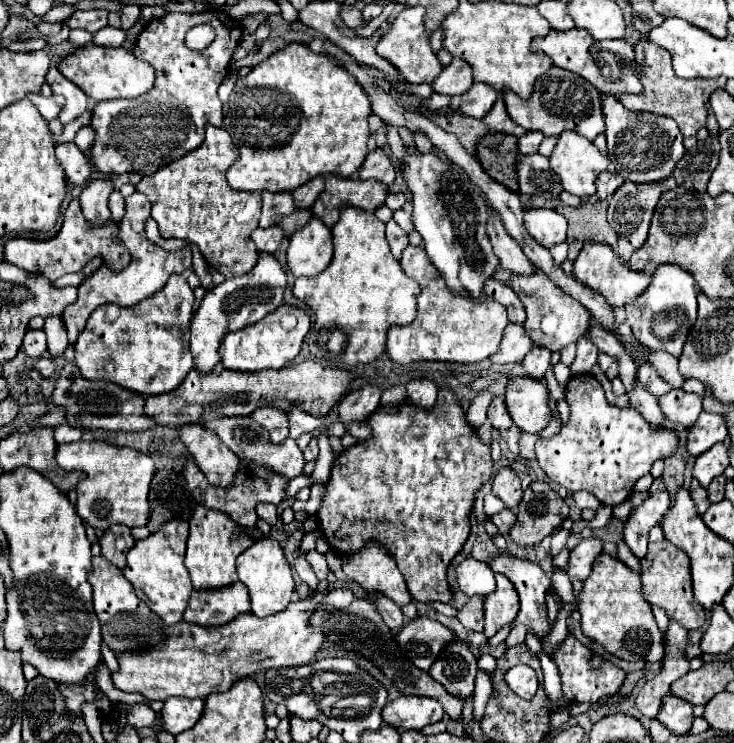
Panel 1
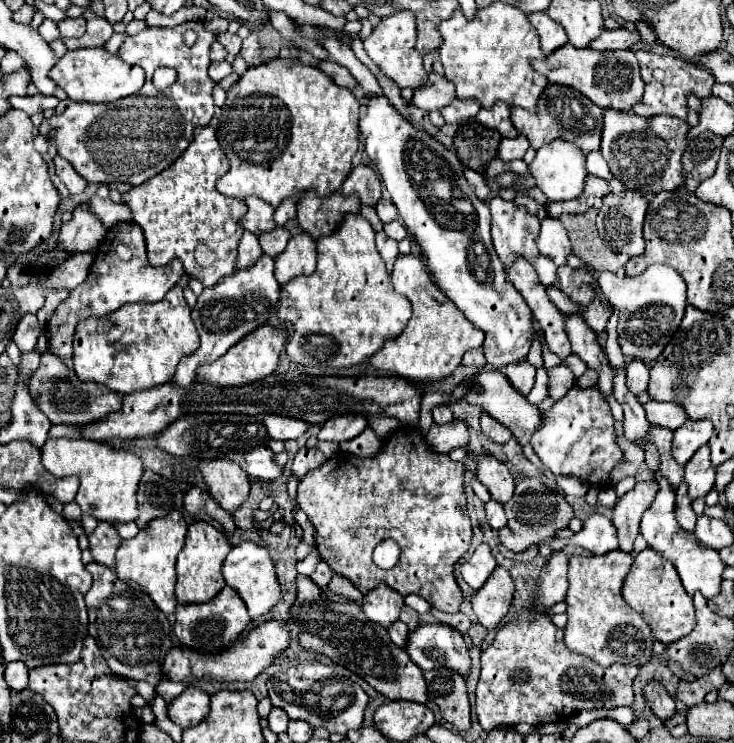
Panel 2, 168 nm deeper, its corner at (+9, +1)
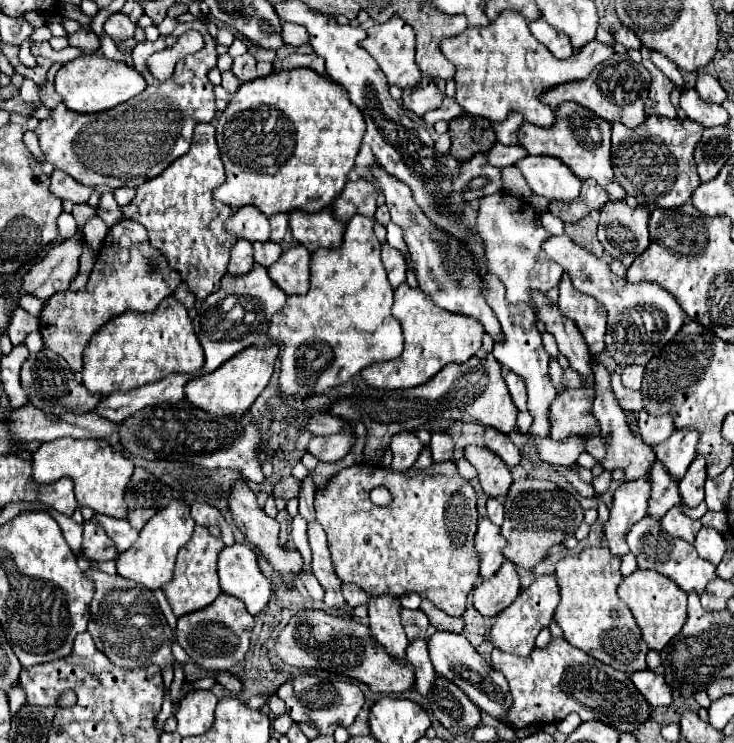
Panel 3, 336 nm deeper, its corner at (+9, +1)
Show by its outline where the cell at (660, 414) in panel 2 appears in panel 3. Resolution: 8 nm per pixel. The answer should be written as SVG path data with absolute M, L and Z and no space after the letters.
M638 411L634 415L636 419L636 433L642 437L642 441L650 447L660 445L662 441L666 441L672 435L672 419L668 419L666 415L662 417L654 417L648 415L646 411Z

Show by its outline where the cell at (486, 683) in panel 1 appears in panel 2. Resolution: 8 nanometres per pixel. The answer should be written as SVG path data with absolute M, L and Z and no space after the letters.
M496 567L488 577L484 587L472 595L472 609L478 621L490 631L496 629L498 623L510 611L514 599L514 583L506 569Z

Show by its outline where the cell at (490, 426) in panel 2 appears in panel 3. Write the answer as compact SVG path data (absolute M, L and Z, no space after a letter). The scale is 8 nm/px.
M486 429L486 447L490 451L494 451L506 465L514 467L520 463L522 459L522 453L520 449L500 431L492 431L492 429Z

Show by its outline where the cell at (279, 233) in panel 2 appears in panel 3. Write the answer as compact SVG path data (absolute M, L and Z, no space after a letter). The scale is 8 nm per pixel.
M272 241L254 243L252 249L254 249L254 263L258 263L262 267L270 267L282 255L282 247L278 243L272 243Z

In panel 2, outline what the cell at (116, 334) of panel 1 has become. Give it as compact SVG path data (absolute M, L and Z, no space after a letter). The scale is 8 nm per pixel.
M176 285L176 287L172 287L172 291L168 291L168 295L162 301L132 303L132 305L120 307L112 315L82 319L76 325L76 333L74 333L74 357L72 357L72 361L74 361L74 371L76 371L78 379L102 383L116 393L128 395L128 393L134 393L140 389L152 389L152 387L168 383L176 371L180 357L196 351L198 345L200 345L198 343L198 331L192 323L190 307L184 301L182 287Z

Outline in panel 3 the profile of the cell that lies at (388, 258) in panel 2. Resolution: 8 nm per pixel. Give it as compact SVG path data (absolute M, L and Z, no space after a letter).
M388 243L382 245L382 263L384 263L384 269L388 273L388 281L390 281L392 289L396 289L398 285L402 285L406 281L406 261Z

